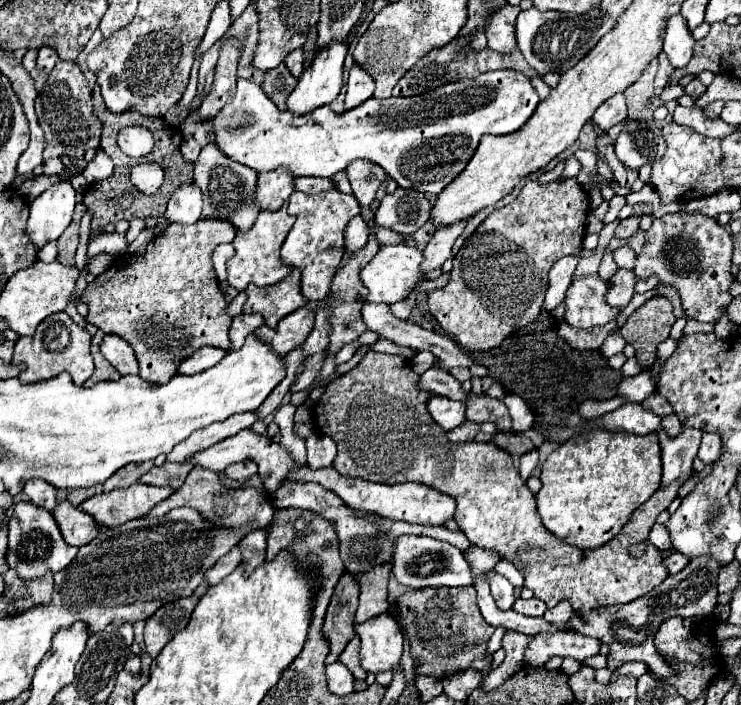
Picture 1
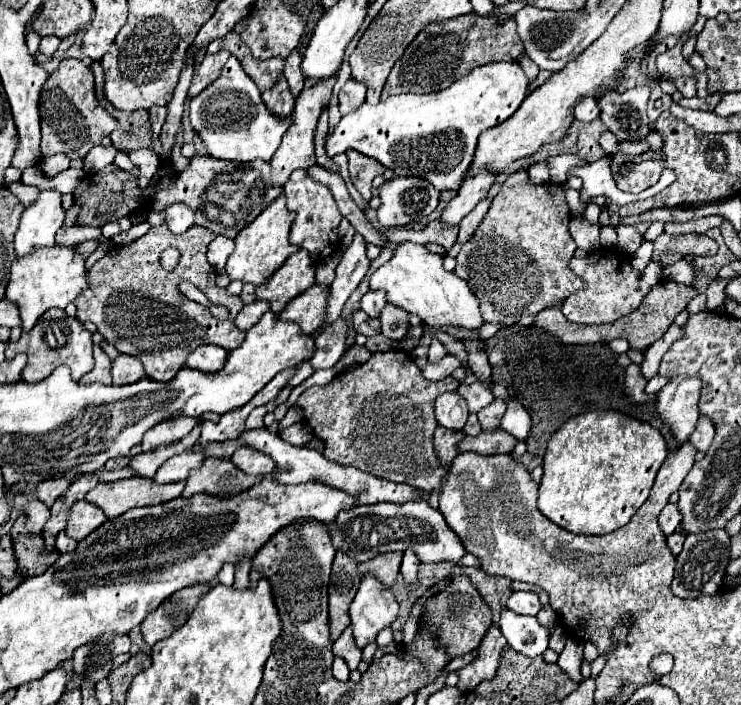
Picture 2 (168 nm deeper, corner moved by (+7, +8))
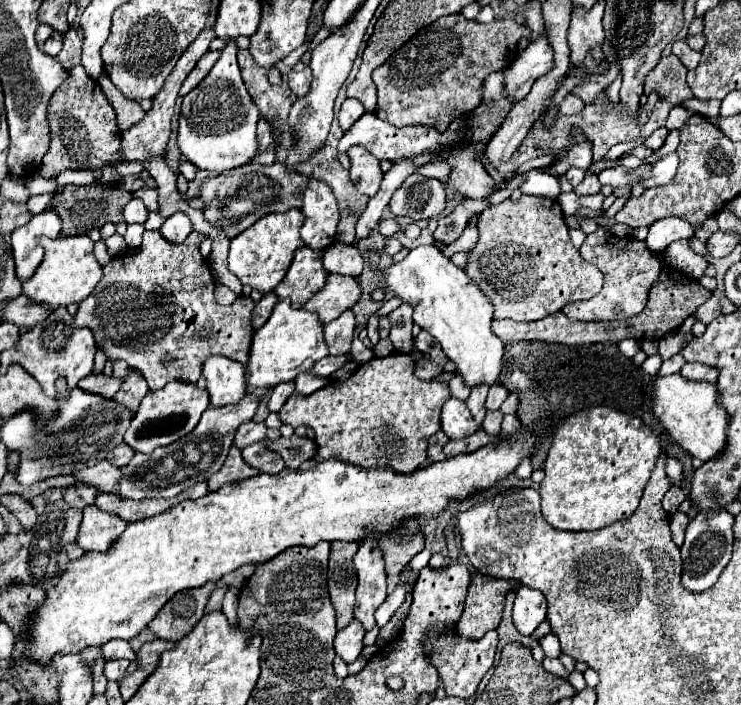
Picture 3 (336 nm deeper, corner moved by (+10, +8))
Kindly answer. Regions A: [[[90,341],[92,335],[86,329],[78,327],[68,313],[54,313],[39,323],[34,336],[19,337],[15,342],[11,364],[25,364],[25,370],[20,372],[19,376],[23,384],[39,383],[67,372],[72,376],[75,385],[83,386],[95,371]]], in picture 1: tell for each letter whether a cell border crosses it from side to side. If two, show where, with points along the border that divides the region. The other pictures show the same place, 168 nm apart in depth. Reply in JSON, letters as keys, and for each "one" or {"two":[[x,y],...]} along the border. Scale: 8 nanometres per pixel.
{"A":"one"}

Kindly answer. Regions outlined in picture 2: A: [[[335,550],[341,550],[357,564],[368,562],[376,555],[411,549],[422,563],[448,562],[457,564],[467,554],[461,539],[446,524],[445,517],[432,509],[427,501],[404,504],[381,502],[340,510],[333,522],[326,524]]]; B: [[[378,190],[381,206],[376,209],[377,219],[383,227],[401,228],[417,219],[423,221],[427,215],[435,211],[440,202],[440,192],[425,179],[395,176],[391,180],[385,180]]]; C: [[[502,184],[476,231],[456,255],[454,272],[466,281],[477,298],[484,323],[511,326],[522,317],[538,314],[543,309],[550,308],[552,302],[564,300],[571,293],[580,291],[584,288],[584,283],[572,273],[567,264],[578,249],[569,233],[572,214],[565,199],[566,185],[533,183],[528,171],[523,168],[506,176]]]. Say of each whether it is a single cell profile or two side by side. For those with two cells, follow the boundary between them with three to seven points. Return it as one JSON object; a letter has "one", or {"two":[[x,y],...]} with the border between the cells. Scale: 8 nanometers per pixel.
{"A":"one","B":"one","C":"one"}

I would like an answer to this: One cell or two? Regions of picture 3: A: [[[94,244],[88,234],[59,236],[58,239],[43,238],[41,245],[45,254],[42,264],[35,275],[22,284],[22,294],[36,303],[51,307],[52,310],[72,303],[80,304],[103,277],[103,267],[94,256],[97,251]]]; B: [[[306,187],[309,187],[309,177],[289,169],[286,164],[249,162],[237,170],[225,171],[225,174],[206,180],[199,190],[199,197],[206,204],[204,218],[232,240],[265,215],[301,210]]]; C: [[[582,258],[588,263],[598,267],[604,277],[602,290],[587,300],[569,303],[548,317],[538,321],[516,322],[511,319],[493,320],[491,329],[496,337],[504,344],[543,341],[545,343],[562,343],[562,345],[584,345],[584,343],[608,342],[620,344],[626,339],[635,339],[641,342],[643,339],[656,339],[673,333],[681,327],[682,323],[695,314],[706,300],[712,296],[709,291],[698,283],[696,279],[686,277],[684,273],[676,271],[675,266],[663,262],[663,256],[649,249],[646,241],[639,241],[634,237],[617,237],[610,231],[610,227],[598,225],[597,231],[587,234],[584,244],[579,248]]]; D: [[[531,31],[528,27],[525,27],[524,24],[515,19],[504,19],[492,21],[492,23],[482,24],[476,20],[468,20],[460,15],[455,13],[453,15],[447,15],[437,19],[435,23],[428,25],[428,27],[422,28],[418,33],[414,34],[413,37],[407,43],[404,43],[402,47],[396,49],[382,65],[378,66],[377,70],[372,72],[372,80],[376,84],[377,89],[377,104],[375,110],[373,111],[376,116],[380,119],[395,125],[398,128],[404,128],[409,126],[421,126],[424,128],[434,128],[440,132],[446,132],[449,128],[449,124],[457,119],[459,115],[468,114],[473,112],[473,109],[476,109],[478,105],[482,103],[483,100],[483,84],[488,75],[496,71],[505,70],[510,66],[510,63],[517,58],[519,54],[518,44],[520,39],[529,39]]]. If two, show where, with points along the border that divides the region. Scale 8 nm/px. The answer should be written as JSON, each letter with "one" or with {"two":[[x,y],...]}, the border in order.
{"A":"one","B":"one","C":{"two":[[664,263],[651,284],[643,309],[628,318],[585,321],[561,312]]},"D":"one"}

